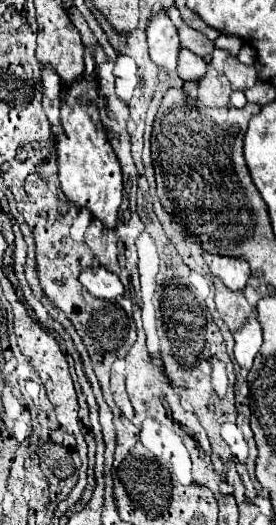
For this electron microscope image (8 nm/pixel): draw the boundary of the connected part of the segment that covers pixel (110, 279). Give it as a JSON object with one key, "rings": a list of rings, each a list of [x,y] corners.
{"rings":[[[102,266],[86,268],[80,274],[80,282],[92,296],[98,296],[104,300],[114,300],[124,294],[124,286],[122,286],[120,278]]]}

